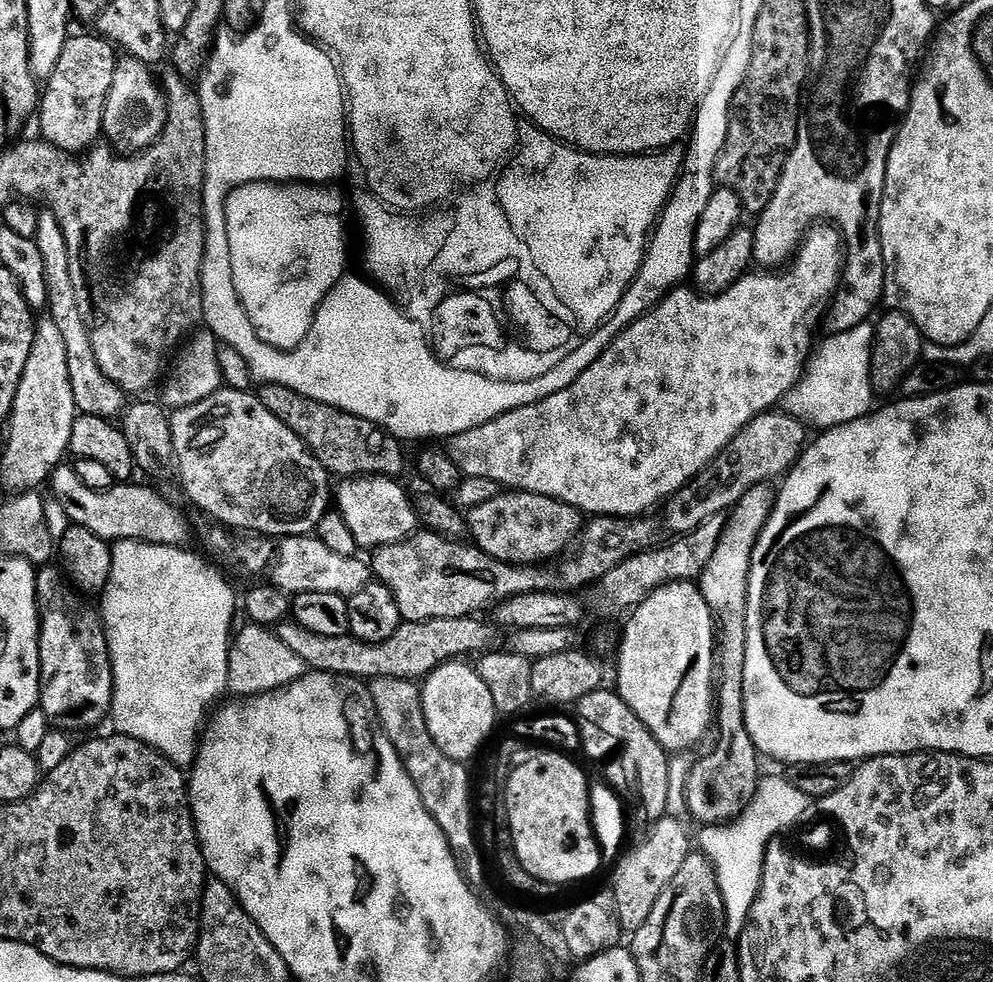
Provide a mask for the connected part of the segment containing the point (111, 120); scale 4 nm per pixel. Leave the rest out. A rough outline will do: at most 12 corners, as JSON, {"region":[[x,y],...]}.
{"region":[[139,58],[117,59],[105,125],[140,132],[120,154],[152,148],[168,97]]}

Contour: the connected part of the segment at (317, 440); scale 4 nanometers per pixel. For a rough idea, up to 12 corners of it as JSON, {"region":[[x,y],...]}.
{"region":[[280,384],[262,406],[329,473],[404,472],[401,441]]}

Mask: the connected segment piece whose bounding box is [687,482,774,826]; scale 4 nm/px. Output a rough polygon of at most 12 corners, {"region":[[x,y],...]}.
{"region":[[756,482],[698,575],[718,621],[720,737],[689,774],[708,826],[748,810],[762,763],[744,722],[752,551],[774,492]]}

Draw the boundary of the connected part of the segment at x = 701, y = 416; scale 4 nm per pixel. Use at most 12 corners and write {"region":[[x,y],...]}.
{"region":[[842,280],[673,287],[571,385],[451,437],[468,478],[643,517],[773,409]]}

